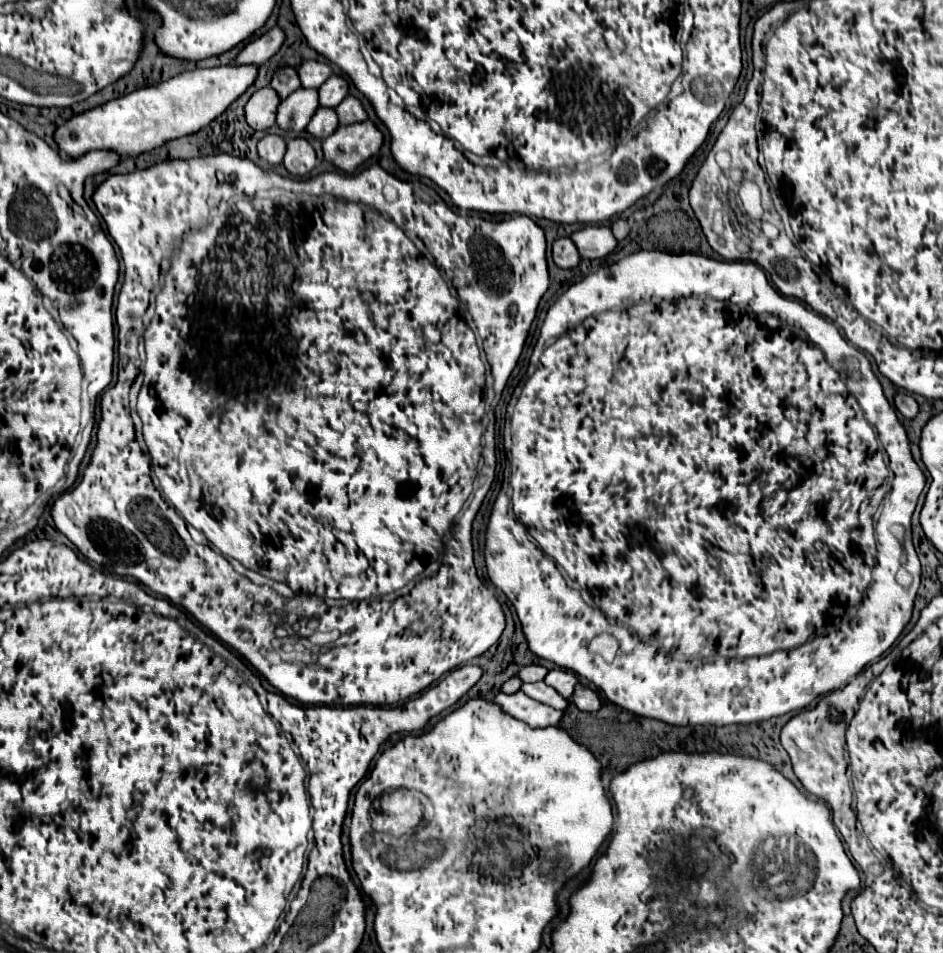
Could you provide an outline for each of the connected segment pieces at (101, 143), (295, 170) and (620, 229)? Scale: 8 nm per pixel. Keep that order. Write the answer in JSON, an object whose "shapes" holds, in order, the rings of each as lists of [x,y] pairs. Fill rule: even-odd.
{"shapes":[[[[228,64],[208,70],[182,72],[156,86],[134,90],[122,98],[110,100],[62,124],[54,138],[68,158],[82,156],[90,150],[110,148],[122,156],[138,156],[162,146],[168,140],[194,134],[220,116],[240,94],[258,78],[258,64]]],[[[292,138],[284,156],[284,166],[294,176],[308,174],[316,164],[316,152],[306,138]]],[[[618,218],[618,220],[614,220],[614,222],[612,222],[612,232],[614,232],[614,236],[616,236],[618,240],[624,240],[624,238],[628,236],[628,232],[630,232],[630,224],[628,224],[628,220],[626,220],[626,218]]]]}

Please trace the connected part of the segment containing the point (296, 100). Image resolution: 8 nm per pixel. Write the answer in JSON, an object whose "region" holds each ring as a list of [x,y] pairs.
{"region":[[[298,88],[278,106],[276,124],[284,132],[302,132],[306,130],[310,116],[318,108],[318,90],[316,88]]]}

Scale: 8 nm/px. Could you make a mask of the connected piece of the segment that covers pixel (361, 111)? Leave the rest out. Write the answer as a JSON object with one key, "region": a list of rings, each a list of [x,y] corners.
{"region":[[[346,96],[336,106],[336,114],[338,114],[340,124],[354,124],[354,122],[362,122],[368,118],[364,104],[356,96]]]}

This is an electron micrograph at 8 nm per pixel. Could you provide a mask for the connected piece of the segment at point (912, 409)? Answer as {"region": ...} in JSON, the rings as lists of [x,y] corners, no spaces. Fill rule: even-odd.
{"region":[[[898,392],[898,394],[894,396],[894,404],[896,404],[898,412],[900,412],[904,418],[914,418],[916,412],[918,412],[918,402],[916,402],[910,394],[906,394],[906,392]]]}

